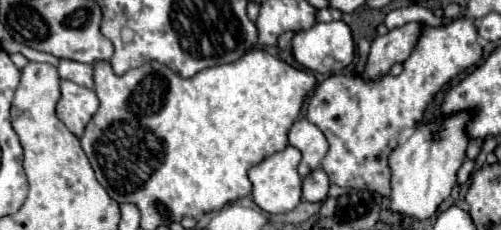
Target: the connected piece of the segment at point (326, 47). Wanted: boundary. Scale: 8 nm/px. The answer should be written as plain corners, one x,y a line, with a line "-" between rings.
342,20
328,24
316,22
310,30
294,34
292,56
312,72
340,72
354,60
352,32

